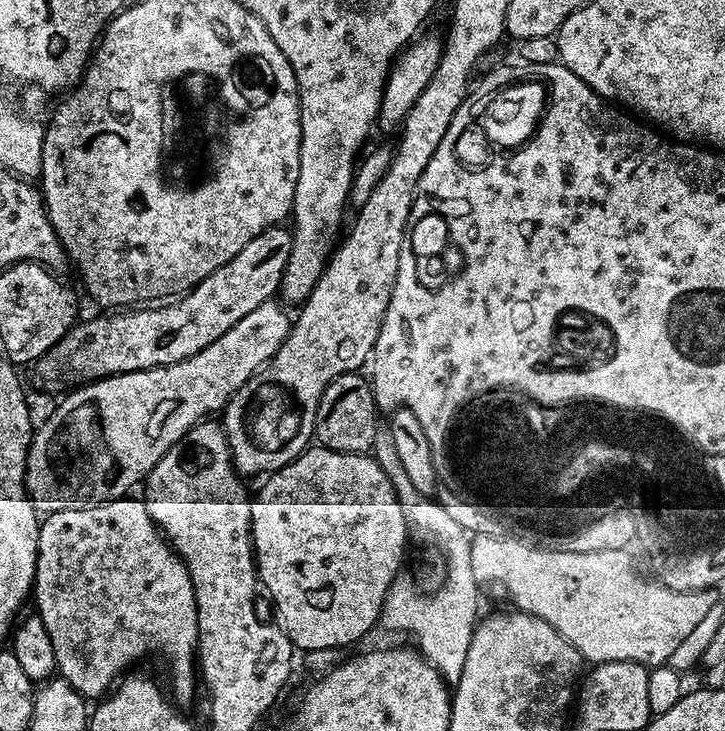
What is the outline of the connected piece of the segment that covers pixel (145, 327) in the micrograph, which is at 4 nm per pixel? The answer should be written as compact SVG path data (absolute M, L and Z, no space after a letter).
M287 227L267 228L262 230L262 234L250 238L250 242L246 242L246 246L242 246L242 250L238 250L238 254L230 258L230 262L214 270L214 274L210 274L183 296L171 302L164 302L159 306L136 306L131 310L116 310L111 314L100 314L104 316L96 316L93 320L81 319L73 324L72 329L46 355L31 365L33 382L48 392L63 393L73 386L101 380L104 376L117 376L123 372L137 372L182 362L198 354L198 350L206 350L206 346L222 338L222 334L226 334L226 330L230 330L234 322L246 318L250 310L258 310L262 302L273 299L279 293L282 270L286 270L291 245L292 233Z

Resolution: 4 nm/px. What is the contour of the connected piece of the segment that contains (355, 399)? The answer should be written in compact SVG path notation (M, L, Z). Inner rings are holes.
M359 371L347 372L334 378L334 382L330 382L330 386L326 386L326 390L318 402L318 414L316 415L314 440L319 447L329 448L335 452L361 454L367 453L371 449L378 423L378 409L369 377L360 375L364 374Z

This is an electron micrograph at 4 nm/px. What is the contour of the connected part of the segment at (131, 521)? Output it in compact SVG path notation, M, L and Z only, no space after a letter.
M121 498L118 500L103 500L100 504L92 504L78 510L62 510L47 513L40 523L38 532L38 552L35 558L35 582L33 584L33 601L35 611L46 622L46 631L50 633L50 643L54 645L54 658L56 659L56 671L59 679L65 680L72 689L85 698L100 698L105 695L106 687L117 683L129 671L131 664L139 662L143 656L153 652L156 656L164 656L168 663L168 672L172 675L171 695L175 703L181 709L188 710L192 699L196 696L196 684L198 688L198 606L194 598L194 586L190 582L190 574L182 562L182 558L172 549L172 545L164 539L159 526L150 518L143 499Z

